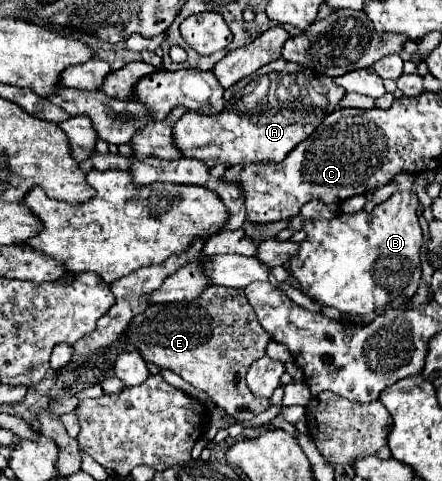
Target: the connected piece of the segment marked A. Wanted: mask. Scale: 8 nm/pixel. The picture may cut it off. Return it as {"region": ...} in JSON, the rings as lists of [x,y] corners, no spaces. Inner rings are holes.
{"region":[[[276,59],[226,89],[224,109],[220,113],[202,115],[188,111],[180,117],[174,125],[172,141],[182,157],[204,161],[208,169],[240,163],[280,163],[322,123],[328,113],[332,113],[332,109],[336,109],[344,93],[346,91],[338,87],[332,77]],[[262,103],[272,103],[272,109],[264,109]]]}

